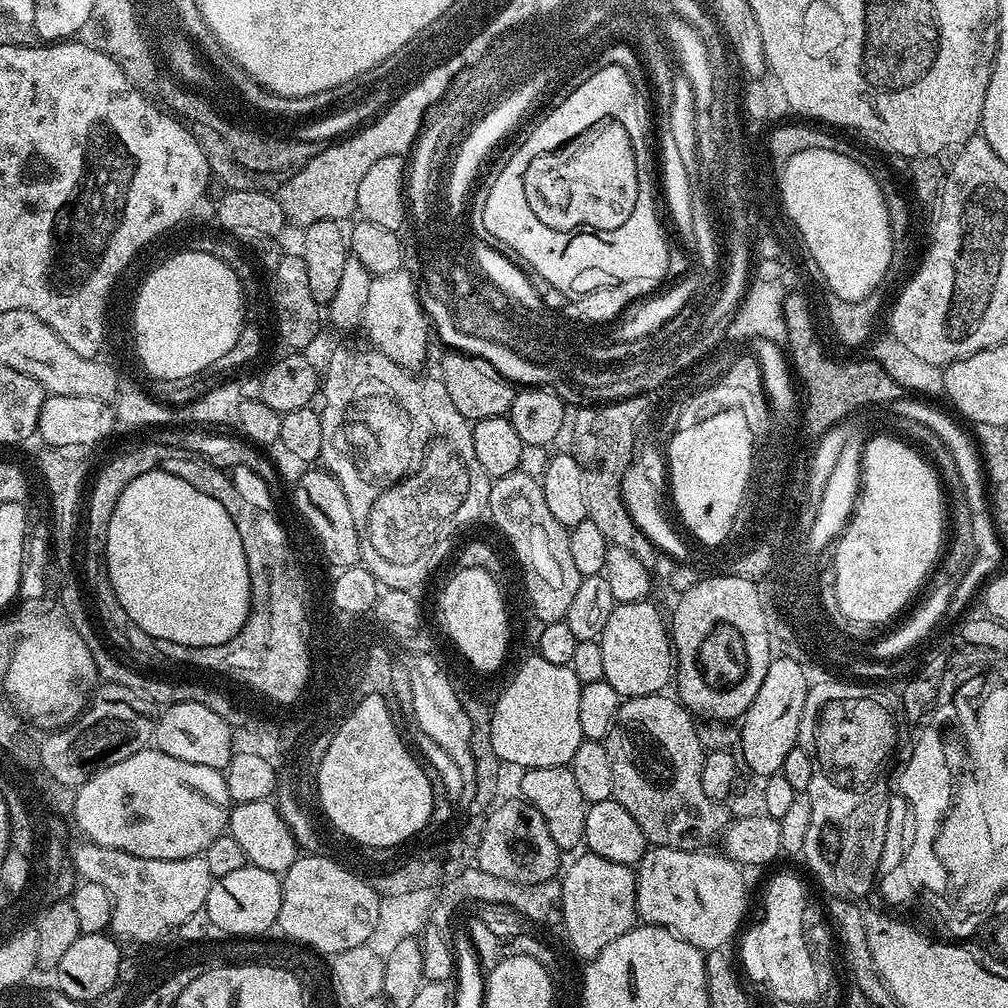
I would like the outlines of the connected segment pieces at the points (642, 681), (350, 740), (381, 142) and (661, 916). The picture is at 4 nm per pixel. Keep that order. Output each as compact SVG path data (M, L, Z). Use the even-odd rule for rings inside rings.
M651 599L642 602L617 604L600 635L602 663L606 666L603 680L610 682L622 698L655 696L674 680L674 653L666 616L652 605Z
M372 695L362 707L356 708L356 716L351 716L347 723L342 723L342 731L334 734L314 783L318 808L320 812L324 811L326 820L336 820L340 828L345 828L350 833L351 839L366 846L388 845L406 837L412 829L420 828L420 823L429 817L428 807L432 805L428 801L432 795L428 772L414 755L413 749L404 745L404 740L392 721L391 711L393 709L389 701L383 701L377 695Z
M489 35L482 40L472 40L473 48L464 48L464 56L456 56L456 60L452 60L452 64L444 64L444 68L436 68L436 72L432 72L432 76L428 76L428 80L424 80L420 88L412 88L412 92L408 92L408 96L400 100L400 104L389 103L385 116L375 117L359 130L321 147L319 149L321 152L317 156L309 155L305 163L289 175L278 193L285 221L289 225L307 226L323 220L344 222L347 216L355 217L358 186L362 183L362 177L370 171L370 166L374 166L374 162L378 162L381 158L390 158L390 154L406 149L409 142L417 140L424 124L424 115L430 110L430 106L446 94L458 70L474 65L472 63L472 60L476 60L474 54L480 57L482 43L488 45L488 41L492 41Z
M655 846L649 847L648 851L644 853L644 857L640 859L638 867L635 869L636 873L636 914L643 923L657 924L659 928L669 928L676 936L680 936L686 942L693 944L695 948L707 950L710 948L723 948L729 942L728 939L735 934L740 928L740 923L744 920L744 911L748 908L748 892L744 889L744 876L741 865L736 861L728 859L723 854L708 852L712 850L693 850L687 852L681 848L657 848Z

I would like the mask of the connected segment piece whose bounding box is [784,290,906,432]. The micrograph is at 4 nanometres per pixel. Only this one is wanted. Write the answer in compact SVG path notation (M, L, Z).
M794 290L789 291L784 304L786 330L791 333L791 347L787 355L794 357L805 371L809 392L812 393L812 409L809 409L808 424L812 424L812 432L820 432L824 424L832 424L840 412L848 412L848 408L856 408L856 404L864 404L864 400L882 400L884 403L894 402L905 395L905 389L894 380L872 358L852 360L843 364L840 360L831 360L823 352L812 326L812 312L808 300Z

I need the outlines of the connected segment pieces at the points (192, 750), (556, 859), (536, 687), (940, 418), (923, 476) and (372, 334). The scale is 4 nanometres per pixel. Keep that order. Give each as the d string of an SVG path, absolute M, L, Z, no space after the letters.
M178 702L167 705L159 713L154 733L154 747L162 754L170 754L170 758L178 758L182 762L194 762L198 766L210 766L221 770L228 767L234 751L233 728L223 719L216 719L208 704L198 702Z
M523 798L497 803L487 813L483 823L488 827L484 843L478 849L477 865L485 877L493 876L493 881L505 880L511 884L537 884L553 879L561 871L562 853L550 838L546 818L534 810Z
M532 654L529 660L522 661L520 669L513 674L512 681L505 686L504 693L501 696L499 693L495 697L490 708L492 729L488 728L486 733L498 760L505 765L517 764L520 770L549 768L550 766L563 768L571 765L574 750L578 750L578 746L585 740L578 715L580 686L580 679L567 664L554 666L554 662L546 662L546 658L542 658L539 654Z
M919 402L915 407L909 408L909 411L912 416L915 416L914 422L917 426L921 429L923 429L923 427L929 428L929 430L932 431L946 447L948 447L948 452L952 455L953 462L956 463L956 472L959 475L959 487L962 489L965 484L968 484L968 486L962 490L962 495L966 502L972 500L972 504L969 506L969 512L970 514L976 512L976 533L974 533L974 546L976 549L974 550L973 562L971 562L969 569L966 570L964 575L962 575L961 581L958 582L957 588L954 590L953 596L950 598L946 613L948 620L957 619L956 621L959 621L961 617L965 615L963 612L967 610L968 603L970 603L975 596L977 599L978 593L985 587L986 581L1001 567L1000 559L1004 556L1003 550L1000 549L1000 536L996 533L996 528L993 525L993 513L991 512L984 516L984 509L990 506L989 497L987 496L980 500L980 492L986 488L986 476L984 472L976 476L976 465L982 462L980 456L972 460L973 452L978 450L977 445L974 443L970 448L968 448L968 445L973 442L970 439L969 433L967 431L964 433L946 413L939 412L936 408L931 408L931 406L925 404L925 402Z
M877 436L864 445L859 497L842 535L834 544L834 579L838 606L847 619L865 626L886 623L911 602L920 583L924 579L927 581L937 567L946 540L946 500L944 504L940 480L936 477L935 470L910 444L895 436Z
M407 270L382 274L372 278L370 295L366 298L364 307L364 318L362 328L368 331L368 336L372 339L371 347L377 352L386 354L394 363L401 364L409 370L419 369L419 364L428 356L428 332L430 336L430 325L422 304L418 300L415 282Z

